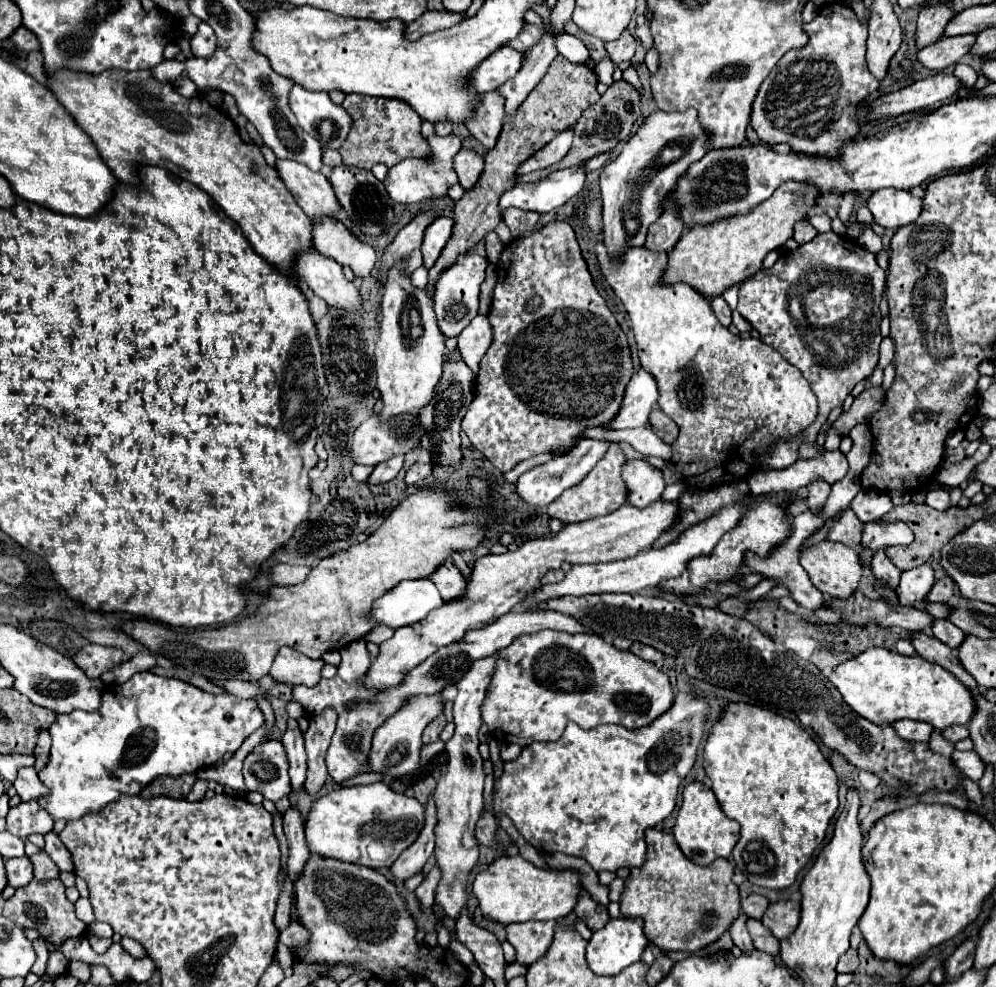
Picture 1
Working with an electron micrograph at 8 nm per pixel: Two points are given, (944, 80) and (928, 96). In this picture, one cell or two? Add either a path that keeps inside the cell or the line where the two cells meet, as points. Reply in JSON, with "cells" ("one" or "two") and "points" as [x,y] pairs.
{"cells":"one","points":[[940,93]]}

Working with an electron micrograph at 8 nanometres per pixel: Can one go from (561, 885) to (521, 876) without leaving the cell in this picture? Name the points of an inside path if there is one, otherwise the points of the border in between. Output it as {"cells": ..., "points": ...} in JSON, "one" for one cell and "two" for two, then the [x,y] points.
{"cells":"one","points":[[539,883]]}

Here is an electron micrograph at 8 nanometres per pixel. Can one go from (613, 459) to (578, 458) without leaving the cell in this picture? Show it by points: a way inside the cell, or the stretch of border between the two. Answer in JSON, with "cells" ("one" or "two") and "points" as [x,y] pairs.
{"cells":"two","points":[[547,509],[564,490],[579,484],[590,473],[590,470],[604,457],[611,442]]}

